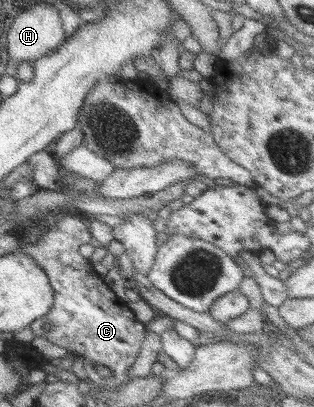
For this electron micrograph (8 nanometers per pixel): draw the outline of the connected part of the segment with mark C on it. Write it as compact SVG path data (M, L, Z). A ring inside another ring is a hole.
M77 214L66 215L58 218L58 222L52 226L34 243L21 245L18 249L30 256L35 261L34 265L44 271L53 294L50 309L38 321L29 323L28 327L32 329L34 336L43 337L65 349L68 354L80 357L86 379L94 387L112 390L116 385L123 385L131 380L126 373L134 363L144 339L144 324L129 311L126 303L121 302L108 289L102 277L92 270L90 261L78 253L80 245L92 243L87 219ZM44 325L50 325L51 329L46 330ZM93 365L108 367L111 371L110 378L102 378Z

